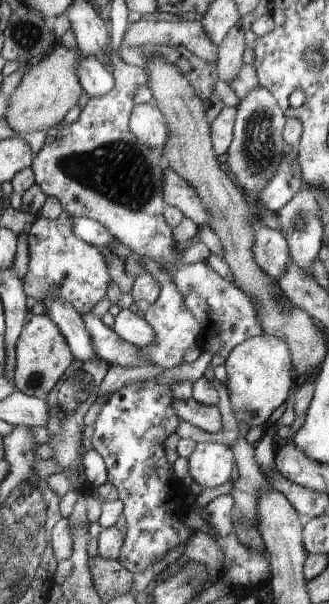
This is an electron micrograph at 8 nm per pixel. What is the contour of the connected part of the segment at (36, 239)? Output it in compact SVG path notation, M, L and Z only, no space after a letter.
M65 210L56 219L35 217L27 236L30 255L23 286L25 294L37 301L51 295L64 298L82 315L91 312L107 294L112 278L99 248L73 234L70 218Z

